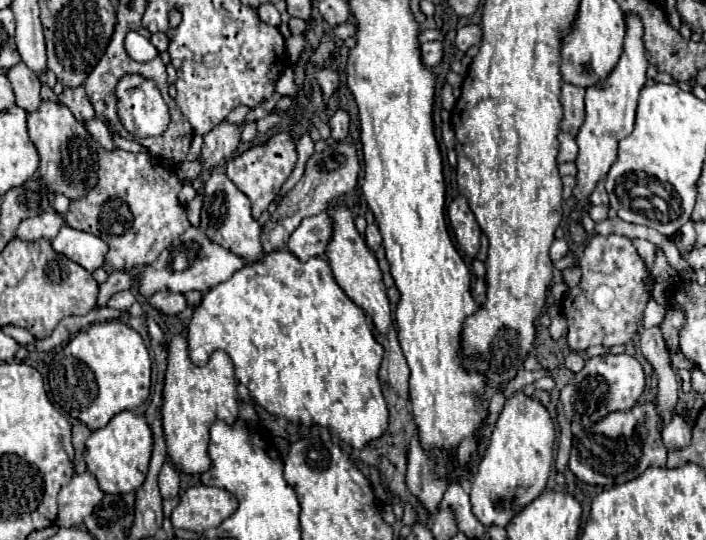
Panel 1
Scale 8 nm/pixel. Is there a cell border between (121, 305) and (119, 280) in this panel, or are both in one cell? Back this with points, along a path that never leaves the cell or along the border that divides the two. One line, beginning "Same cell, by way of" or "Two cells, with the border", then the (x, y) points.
Two cells, with the border (107, 306), (108, 301), (111, 299), (112, 295), (115, 295), (120, 291), (134, 289)

